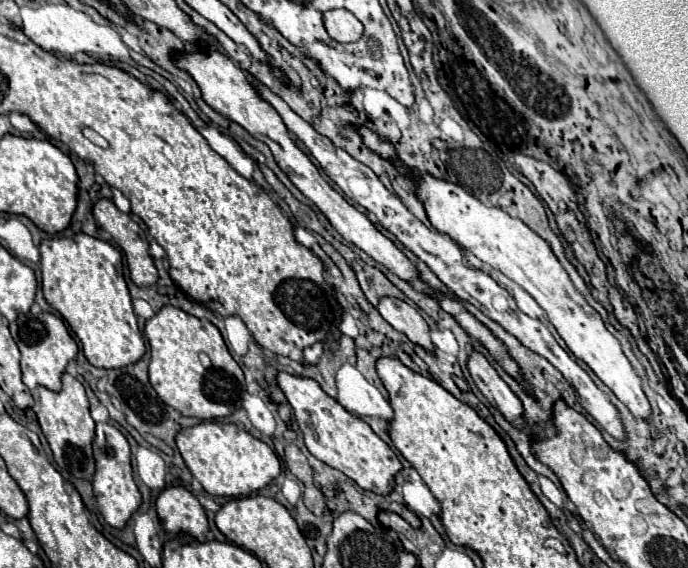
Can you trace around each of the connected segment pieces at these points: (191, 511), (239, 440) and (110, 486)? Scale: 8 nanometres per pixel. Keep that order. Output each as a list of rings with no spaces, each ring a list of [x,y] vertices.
[[[182,485],[166,487],[158,499],[156,509],[162,527],[168,533],[184,531],[198,541],[206,541],[208,517],[200,501]]]
[[[202,421],[194,427],[182,429],[176,435],[176,445],[184,457],[190,473],[210,495],[246,497],[266,487],[280,473],[280,461],[276,453],[260,439],[252,437],[236,423]]]
[[[98,423],[96,425],[96,437],[94,437],[94,459],[96,459],[96,473],[94,473],[94,497],[98,501],[98,509],[106,523],[112,527],[122,529],[126,521],[132,517],[132,513],[140,507],[140,491],[132,477],[132,465],[130,465],[130,445],[126,437],[110,423]]]

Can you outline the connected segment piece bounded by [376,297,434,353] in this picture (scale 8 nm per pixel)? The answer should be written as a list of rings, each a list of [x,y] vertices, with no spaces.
[[[384,297],[378,307],[380,315],[400,333],[404,333],[412,343],[420,345],[422,349],[426,349],[428,353],[434,353],[434,345],[430,339],[430,327],[424,321],[424,317],[410,307],[408,303],[400,301],[400,299],[392,299],[392,297]]]

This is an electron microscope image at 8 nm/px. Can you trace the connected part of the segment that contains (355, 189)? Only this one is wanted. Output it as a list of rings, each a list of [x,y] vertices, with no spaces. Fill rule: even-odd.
[[[250,77],[250,81],[252,81],[252,85],[258,89],[258,93],[280,113],[280,117],[284,119],[288,131],[292,131],[292,133],[308,147],[310,155],[320,163],[322,171],[342,189],[342,193],[344,193],[348,199],[352,199],[354,203],[362,205],[366,211],[370,211],[370,213],[378,219],[378,223],[380,223],[384,229],[388,229],[390,233],[394,233],[396,239],[398,239],[406,249],[410,249],[420,261],[424,261],[424,263],[436,273],[436,277],[438,277],[458,299],[472,303],[474,307],[478,307],[480,311],[484,311],[492,321],[496,321],[498,325],[502,325],[508,333],[512,333],[524,347],[528,347],[530,351],[534,351],[534,353],[538,353],[540,357],[548,359],[548,361],[566,377],[566,381],[572,385],[572,389],[576,391],[578,401],[582,403],[582,407],[584,407],[610,435],[614,435],[616,439],[622,439],[622,437],[624,437],[624,427],[622,427],[622,421],[620,421],[620,417],[618,417],[616,407],[614,407],[614,405],[608,401],[608,397],[594,385],[594,381],[588,377],[588,373],[586,373],[574,359],[568,357],[568,353],[556,343],[556,339],[552,337],[552,333],[546,329],[546,325],[544,325],[540,319],[532,319],[532,317],[528,317],[526,313],[522,313],[522,311],[516,307],[516,301],[512,299],[512,295],[510,295],[506,289],[502,289],[490,275],[486,275],[486,273],[482,273],[482,271],[478,271],[478,269],[466,267],[466,265],[462,263],[460,247],[458,247],[450,237],[446,237],[446,235],[442,235],[442,233],[438,233],[438,231],[434,231],[434,229],[422,225],[422,223],[402,205],[402,201],[400,201],[394,193],[390,193],[390,191],[380,183],[380,179],[376,177],[376,173],[374,173],[370,167],[366,167],[366,165],[362,165],[360,161],[352,159],[344,149],[336,149],[330,139],[322,137],[318,131],[314,131],[310,123],[306,123],[304,119],[300,119],[300,117],[298,117],[278,95],[274,95],[268,87],[264,87],[262,83],[258,83],[254,77]]]

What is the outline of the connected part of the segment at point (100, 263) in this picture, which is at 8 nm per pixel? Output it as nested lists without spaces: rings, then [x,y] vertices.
[[[78,233],[68,239],[42,239],[40,257],[44,297],[82,341],[86,359],[102,369],[118,369],[136,363],[146,347],[124,281],[120,249],[86,233]]]

